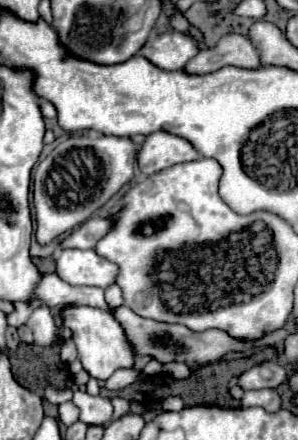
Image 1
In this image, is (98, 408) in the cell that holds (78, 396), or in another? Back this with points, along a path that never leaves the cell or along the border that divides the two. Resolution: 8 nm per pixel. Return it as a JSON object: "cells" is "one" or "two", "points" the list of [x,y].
{"cells":"one","points":[[98,406]]}

